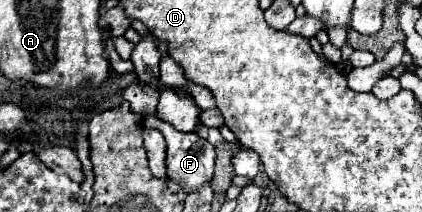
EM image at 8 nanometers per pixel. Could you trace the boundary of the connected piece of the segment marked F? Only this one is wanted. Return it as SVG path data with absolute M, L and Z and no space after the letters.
M157 116L145 118L147 128L159 128L167 140L167 176L175 180L187 192L195 192L207 182L213 180L213 162L215 162L215 146L199 138L195 132L179 132L175 126L167 122L159 122Z

